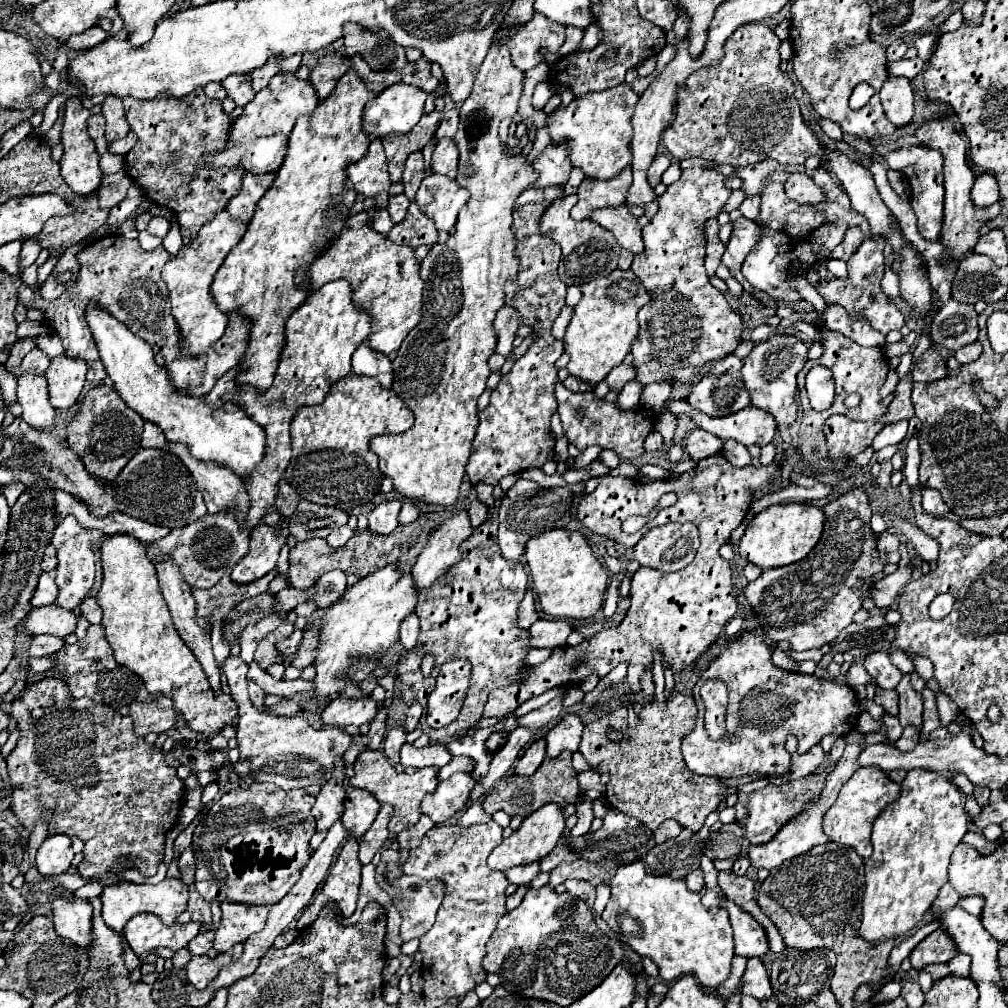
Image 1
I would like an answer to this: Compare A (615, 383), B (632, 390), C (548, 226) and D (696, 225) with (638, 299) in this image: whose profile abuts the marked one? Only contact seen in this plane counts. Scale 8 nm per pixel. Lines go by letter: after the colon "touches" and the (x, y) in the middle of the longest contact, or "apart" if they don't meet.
A: touches (611, 369)
B: apart
C: touches (599, 277)
D: touches (641, 307)

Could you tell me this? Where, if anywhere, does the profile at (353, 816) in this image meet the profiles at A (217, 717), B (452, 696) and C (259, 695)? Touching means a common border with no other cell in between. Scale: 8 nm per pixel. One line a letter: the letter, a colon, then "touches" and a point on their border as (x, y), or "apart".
A: apart
B: apart
C: apart

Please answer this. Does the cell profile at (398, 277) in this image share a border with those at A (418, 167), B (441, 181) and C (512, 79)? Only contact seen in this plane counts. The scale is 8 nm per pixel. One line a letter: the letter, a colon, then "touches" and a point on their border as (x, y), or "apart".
A: apart
B: apart
C: touches (421, 305)

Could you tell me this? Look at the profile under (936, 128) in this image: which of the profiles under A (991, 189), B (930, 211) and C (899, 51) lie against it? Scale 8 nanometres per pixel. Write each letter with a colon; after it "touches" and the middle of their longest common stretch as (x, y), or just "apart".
A: touches (970, 194)
B: touches (943, 181)
C: apart

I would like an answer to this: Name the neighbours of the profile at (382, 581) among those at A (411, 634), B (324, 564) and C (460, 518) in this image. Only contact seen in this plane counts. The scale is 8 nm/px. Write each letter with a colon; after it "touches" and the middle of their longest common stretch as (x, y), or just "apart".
A: touches (402, 621)
B: touches (384, 566)
C: touches (414, 580)

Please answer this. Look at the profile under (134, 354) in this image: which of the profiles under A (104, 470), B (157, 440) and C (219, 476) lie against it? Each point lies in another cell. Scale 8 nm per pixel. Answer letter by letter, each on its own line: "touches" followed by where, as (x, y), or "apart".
A: touches (126, 404)
B: touches (159, 427)
C: touches (208, 459)

